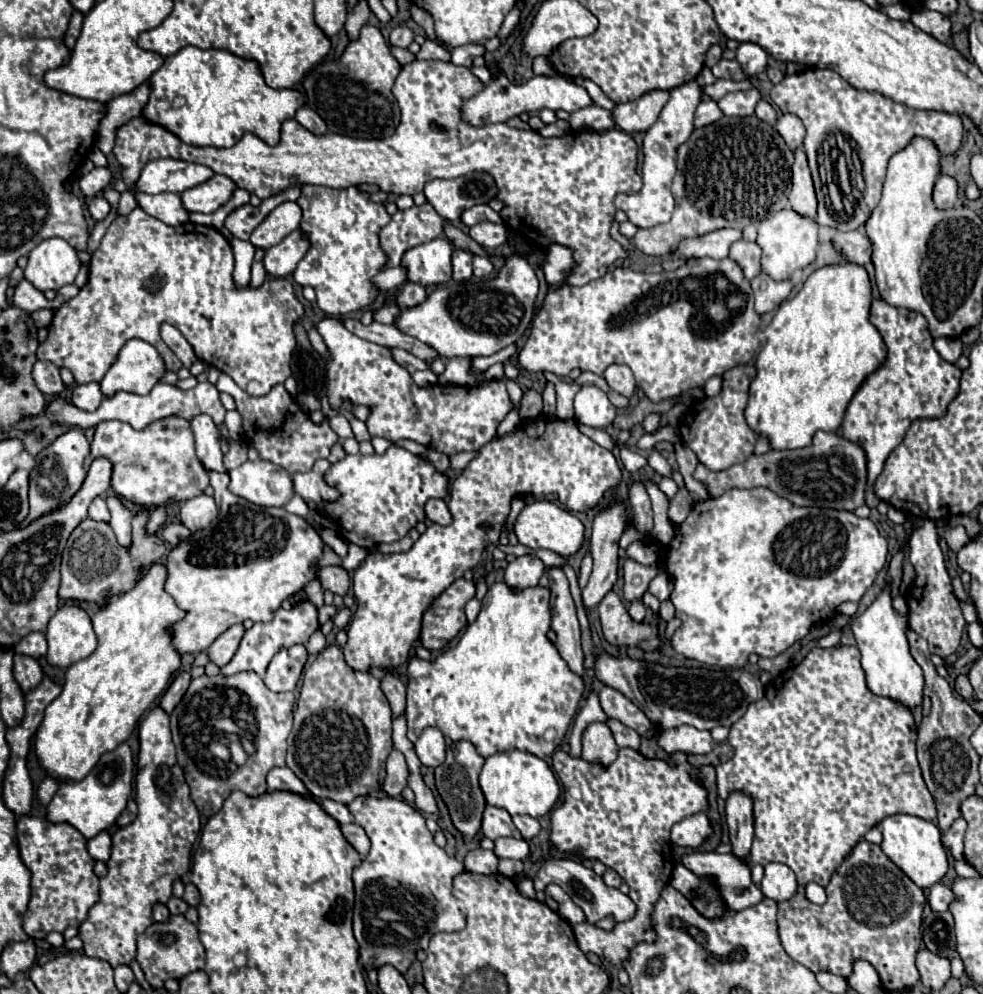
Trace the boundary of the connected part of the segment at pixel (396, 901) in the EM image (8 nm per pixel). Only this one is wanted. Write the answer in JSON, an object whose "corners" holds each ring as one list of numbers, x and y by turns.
{"corners":[[357,797,347,807,353,813,355,823,361,825,371,839,369,853,363,857,361,865,353,869,353,883,357,893,353,931,359,943,359,961,365,969,377,969,385,963,391,963,395,969,405,973,415,959,417,947,427,947,433,933,463,929,463,909,451,895,451,889,453,879,463,873,465,867,459,859,449,857,441,847,433,843,433,835,425,827,423,815,409,803,395,797]]}

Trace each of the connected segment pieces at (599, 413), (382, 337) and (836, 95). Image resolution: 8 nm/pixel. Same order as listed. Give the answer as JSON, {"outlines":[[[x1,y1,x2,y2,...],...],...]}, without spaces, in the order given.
{"outlines":[[[581,387,575,395,575,419,583,425,605,429,615,421,617,409,599,387]],[[345,319,343,325,345,325,345,329,359,335,361,339,373,341,373,343,389,347,389,349,395,349,395,347,405,349,405,351,413,353,415,357,419,357,427,363,431,363,431,359,435,357,435,353,431,353,431,349,427,349,427,345,419,345,419,341,415,341,413,337,407,337,405,333,399,333,399,329,395,329,395,325,383,325,383,323,363,325,357,319]],[[807,69,795,75,787,75,771,89,771,99,783,113,793,113,803,121,807,129,803,147,809,157,813,175,819,175,817,149,829,135,835,133,845,133,857,143,863,167,861,175,875,175,875,185,883,185,883,171,887,161,897,151,903,151,913,137,925,137,933,141,941,157,953,155,961,147,963,139,963,123,959,115,945,111,917,111,893,103,879,93,857,91,831,69]]]}

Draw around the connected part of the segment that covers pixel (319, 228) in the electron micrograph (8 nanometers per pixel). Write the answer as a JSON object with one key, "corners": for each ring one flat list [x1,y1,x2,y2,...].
{"corners":[[299,185,301,197,297,199,297,205,303,211,299,229,309,239,309,249,305,257,299,261,297,269,293,271,295,283,301,287,309,285,317,293,317,305,325,315,347,315,353,311,367,309,379,295,379,289,371,283,371,279,385,267,387,253,379,245,379,231,391,221,391,215,385,211,383,203,371,201,369,193,359,191,357,187,347,189,329,189,329,187,317,187,317,185]]}

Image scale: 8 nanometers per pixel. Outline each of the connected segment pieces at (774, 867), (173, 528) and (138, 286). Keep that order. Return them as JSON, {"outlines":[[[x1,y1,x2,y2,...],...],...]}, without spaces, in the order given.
{"outlines":[[[767,863,763,869,765,869,765,877,761,881,761,891,765,897,779,903,779,901,787,901,795,895,797,879,795,879,795,873,787,865]],[[167,523,161,527,161,539,165,543,169,543,171,547,175,547,179,543,179,539,185,539,189,535,191,535,191,531,181,523]],[[137,207,109,225,99,249,91,257,87,285,81,287,77,297,57,309,49,325,49,337,43,345,39,345,37,357,41,361,51,361,57,367,67,367,73,373,75,383,91,383,103,379,107,369,115,363,119,349,129,339,141,339,159,351,165,369,179,371,181,361,159,335,161,325,169,323,183,333,201,361,233,377,233,381,253,397,263,397,275,385,285,383,285,379,291,377,289,361,295,349,293,325,295,319,303,315,303,305,295,297,293,285,287,279,267,277,259,289,247,287,239,291,231,281,231,273,231,245,217,229,195,223,169,227]]]}

